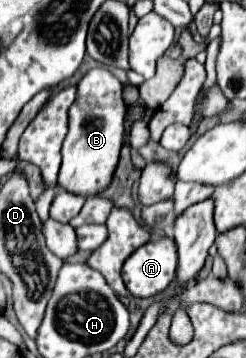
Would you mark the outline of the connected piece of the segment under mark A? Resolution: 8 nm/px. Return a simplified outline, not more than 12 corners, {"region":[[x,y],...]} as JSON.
{"region":[[172,238],[140,246],[122,266],[134,298],[164,292],[176,276]]}

